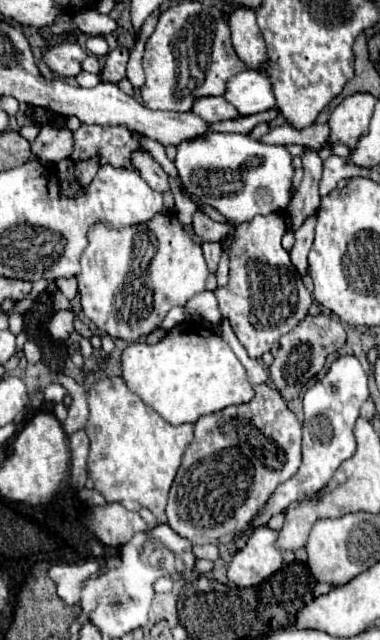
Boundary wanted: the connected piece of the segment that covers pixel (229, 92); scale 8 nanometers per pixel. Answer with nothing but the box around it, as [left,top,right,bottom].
[222,70,276,116]

